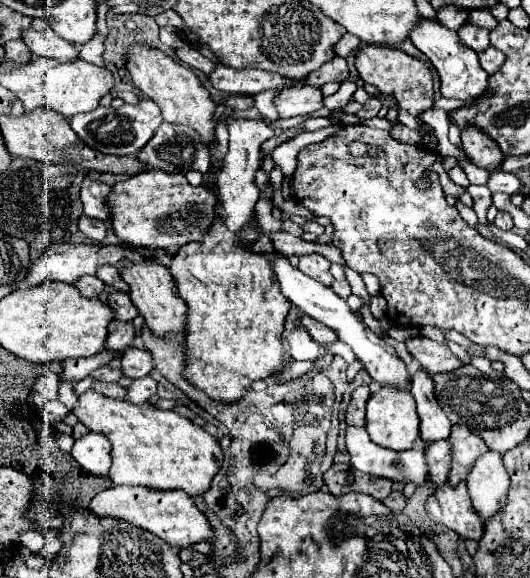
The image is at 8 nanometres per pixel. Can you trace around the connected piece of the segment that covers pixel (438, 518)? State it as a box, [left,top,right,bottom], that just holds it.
[426,482,484,542]

